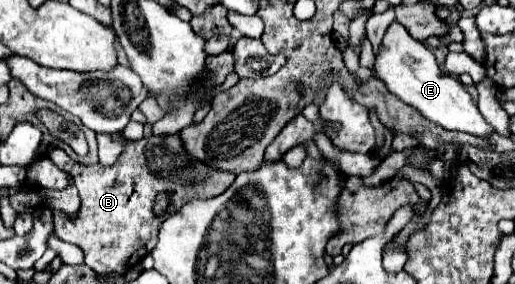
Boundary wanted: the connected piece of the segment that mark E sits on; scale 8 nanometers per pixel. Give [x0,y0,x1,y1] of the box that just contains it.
[373,22,493,136]

